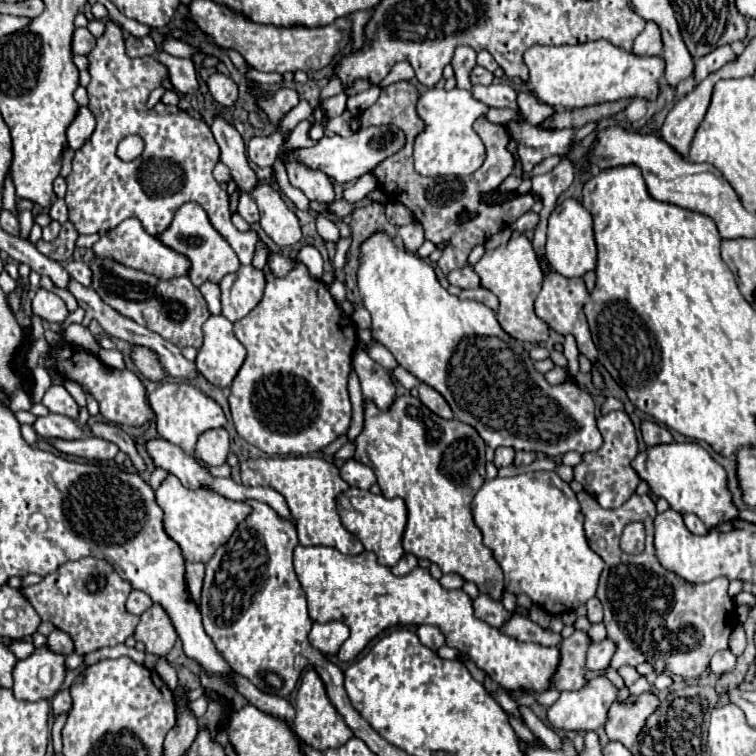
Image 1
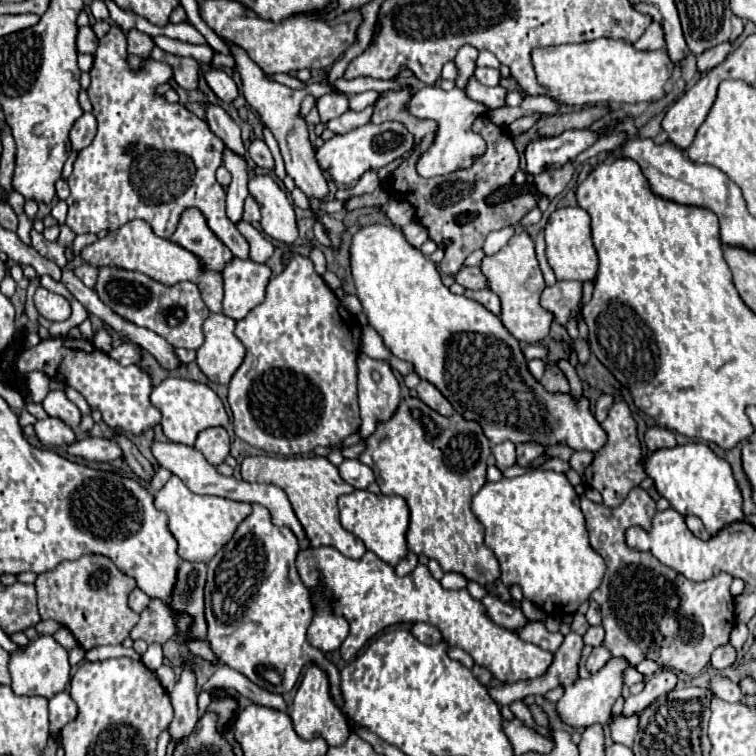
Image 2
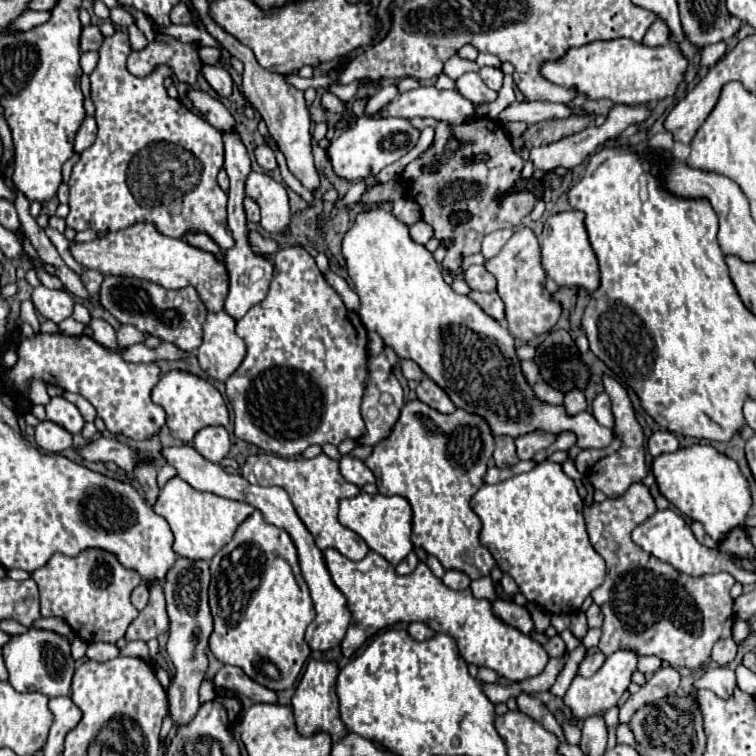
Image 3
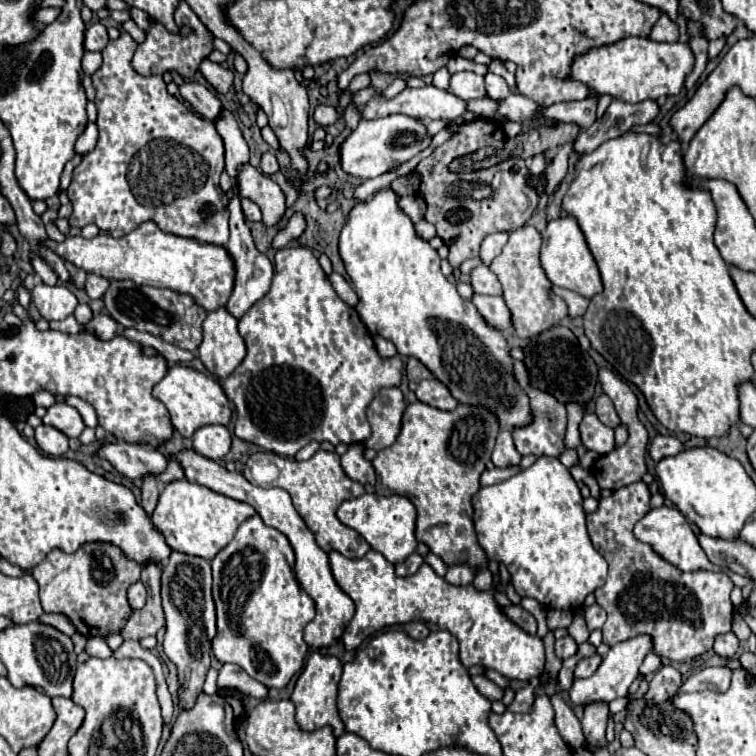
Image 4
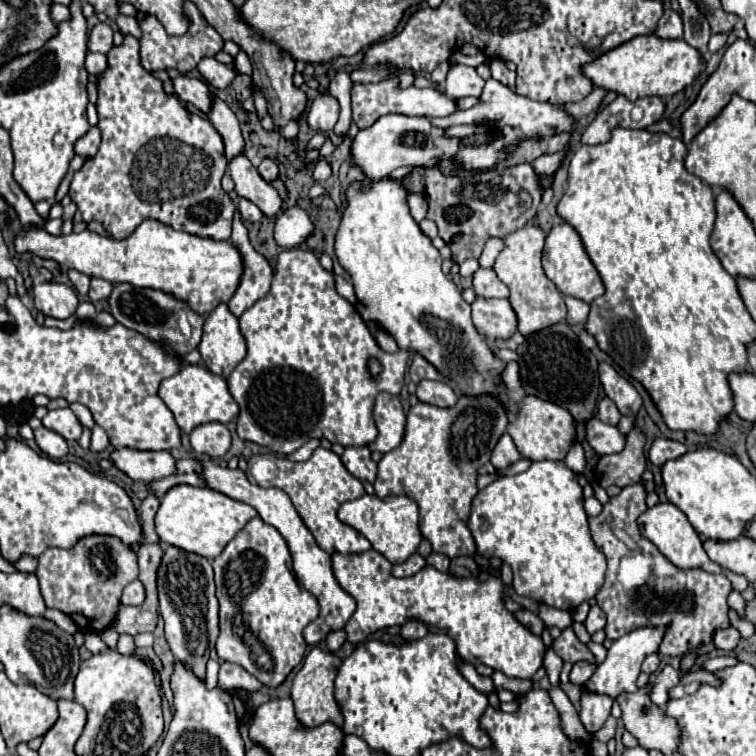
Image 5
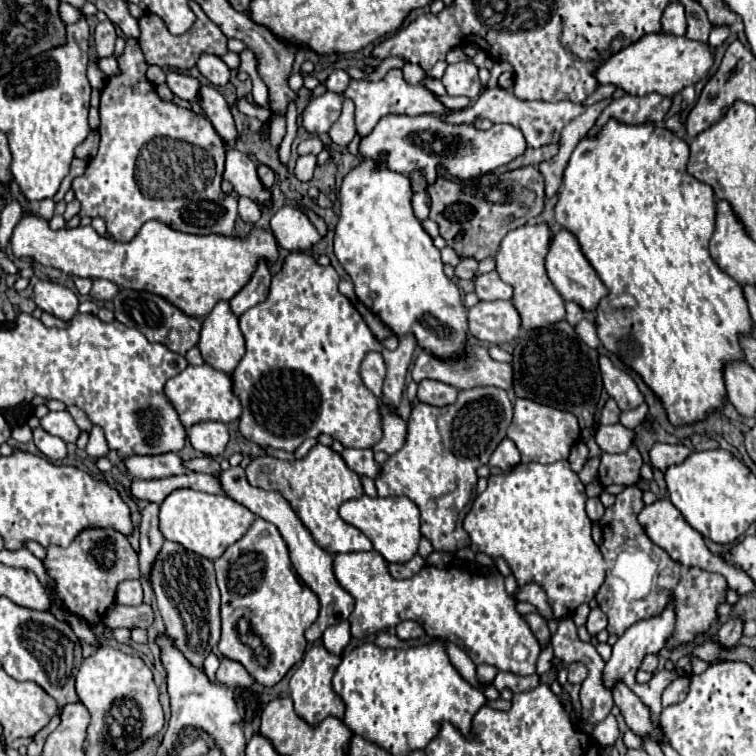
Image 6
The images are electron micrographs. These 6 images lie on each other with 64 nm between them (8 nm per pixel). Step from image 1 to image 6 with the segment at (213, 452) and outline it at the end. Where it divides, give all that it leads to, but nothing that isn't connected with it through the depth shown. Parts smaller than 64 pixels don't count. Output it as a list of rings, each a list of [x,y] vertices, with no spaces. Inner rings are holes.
[[[198,422],[188,428],[188,438],[194,450],[206,456],[218,456],[228,444],[228,426],[224,422]]]

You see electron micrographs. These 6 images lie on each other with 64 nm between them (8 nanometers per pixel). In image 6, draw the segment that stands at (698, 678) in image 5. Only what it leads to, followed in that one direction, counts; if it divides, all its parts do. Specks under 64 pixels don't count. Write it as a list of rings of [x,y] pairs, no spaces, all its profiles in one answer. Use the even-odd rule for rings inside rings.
[[[680,676],[676,678],[674,682],[668,684],[668,688],[664,690],[662,694],[662,706],[672,706],[672,704],[678,704],[682,702],[682,698],[688,694],[688,678],[686,676]]]

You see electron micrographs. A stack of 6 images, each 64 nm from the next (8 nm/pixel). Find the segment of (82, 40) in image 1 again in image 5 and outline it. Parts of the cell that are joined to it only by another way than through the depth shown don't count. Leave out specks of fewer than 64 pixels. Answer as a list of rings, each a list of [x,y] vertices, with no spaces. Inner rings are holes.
[[[98,22],[92,32],[90,32],[90,42],[88,42],[88,48],[90,52],[102,52],[102,54],[108,54],[110,48],[114,46],[112,44],[112,28],[104,22]]]

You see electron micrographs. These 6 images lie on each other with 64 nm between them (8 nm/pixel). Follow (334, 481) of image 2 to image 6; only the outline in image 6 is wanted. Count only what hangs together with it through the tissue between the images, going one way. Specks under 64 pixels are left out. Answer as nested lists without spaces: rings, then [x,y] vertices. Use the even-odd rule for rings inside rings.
[[[316,444],[314,448],[310,448],[310,452],[304,458],[294,458],[294,460],[276,460],[270,456],[254,458],[252,464],[246,468],[246,476],[248,482],[256,488],[280,492],[290,502],[302,524],[310,530],[314,542],[328,554],[372,550],[372,542],[358,528],[344,522],[338,514],[342,502],[360,498],[364,490],[360,476],[354,470],[350,470],[342,460],[342,456],[334,452],[330,446]],[[262,466],[266,466],[268,470],[266,472],[260,470]]]

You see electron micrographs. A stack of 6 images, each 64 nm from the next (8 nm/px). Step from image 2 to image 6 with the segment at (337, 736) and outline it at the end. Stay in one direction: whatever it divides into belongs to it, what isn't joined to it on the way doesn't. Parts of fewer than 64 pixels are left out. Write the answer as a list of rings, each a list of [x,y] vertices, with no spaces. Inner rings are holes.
[[[312,646],[306,652],[300,668],[292,674],[290,692],[292,692],[294,708],[308,724],[320,724],[328,716],[338,716],[338,718],[344,716],[344,702],[332,690],[332,676],[338,664],[340,664],[340,656],[328,652],[324,646]]]

